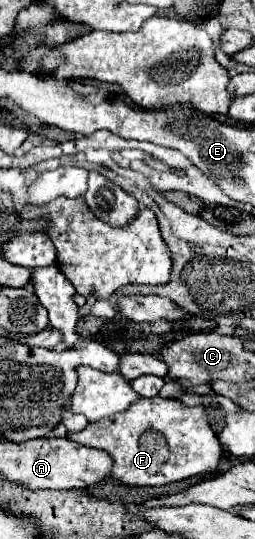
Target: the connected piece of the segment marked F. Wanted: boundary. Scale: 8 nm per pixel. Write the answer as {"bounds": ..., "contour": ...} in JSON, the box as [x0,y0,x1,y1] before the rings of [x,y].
{"bounds":[68,397,224,487],"contour":[[[162,397],[138,399],[136,403],[132,403],[132,407],[128,407],[128,411],[114,415],[112,419],[100,419],[96,423],[88,423],[86,429],[78,433],[68,433],[68,437],[86,447],[108,451],[108,455],[114,461],[110,477],[132,487],[160,487],[160,485],[182,481],[194,475],[216,473],[220,457],[224,453],[216,433],[208,425],[204,407],[186,407],[178,399],[162,399]]]}

